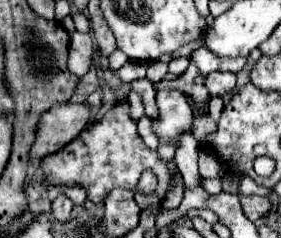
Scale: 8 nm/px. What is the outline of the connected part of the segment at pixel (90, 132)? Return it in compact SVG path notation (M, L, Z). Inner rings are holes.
M128 101L114 105L98 123L92 123L86 131L82 131L70 145L60 149L58 153L44 157L40 167L44 171L44 179L48 185L64 185L64 187L80 185L86 189L88 201L92 201L96 205L104 203L108 193L114 187L130 189L130 191L134 191L134 201L138 203L140 209L160 207L174 181L174 175L178 173L178 167L174 161L170 161L170 163L164 161L156 151L150 151L144 145L142 137L138 135L136 123L132 119ZM144 169L152 169L158 177L158 189L152 195L136 193L136 183Z

